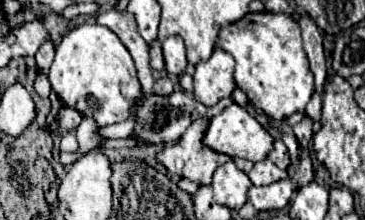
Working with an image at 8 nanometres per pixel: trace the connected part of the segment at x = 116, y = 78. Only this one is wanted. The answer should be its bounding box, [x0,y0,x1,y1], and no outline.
[48,23,142,127]

